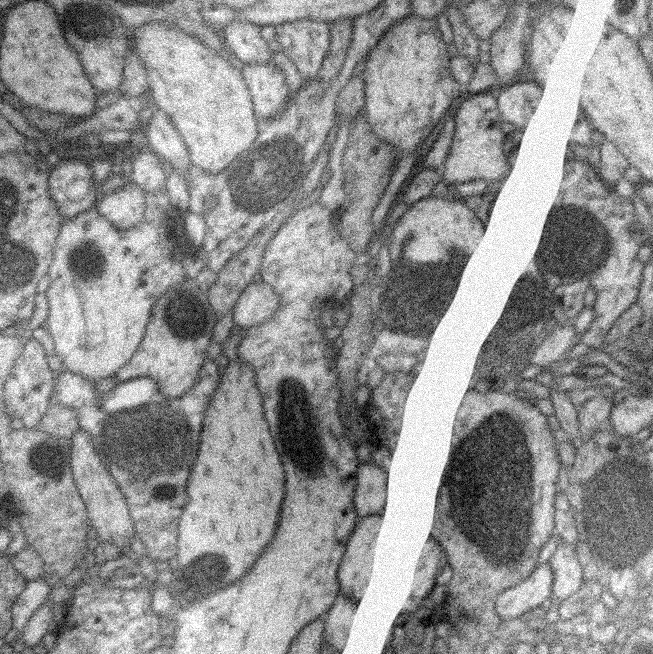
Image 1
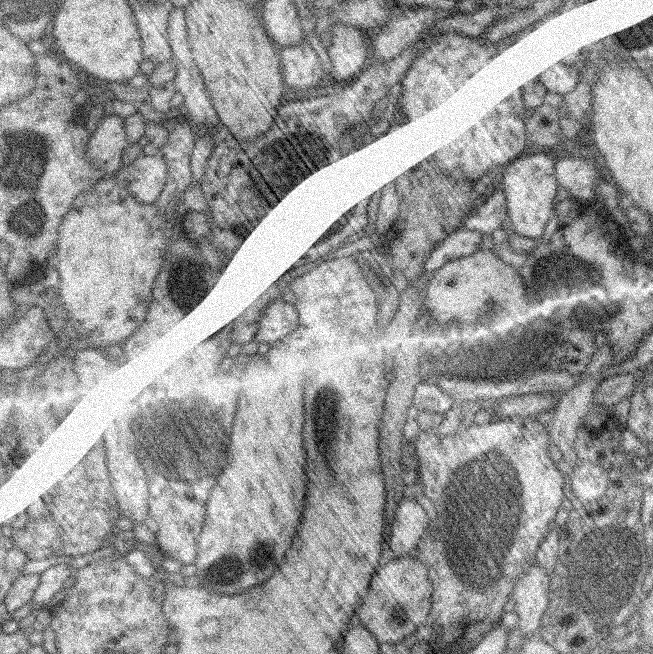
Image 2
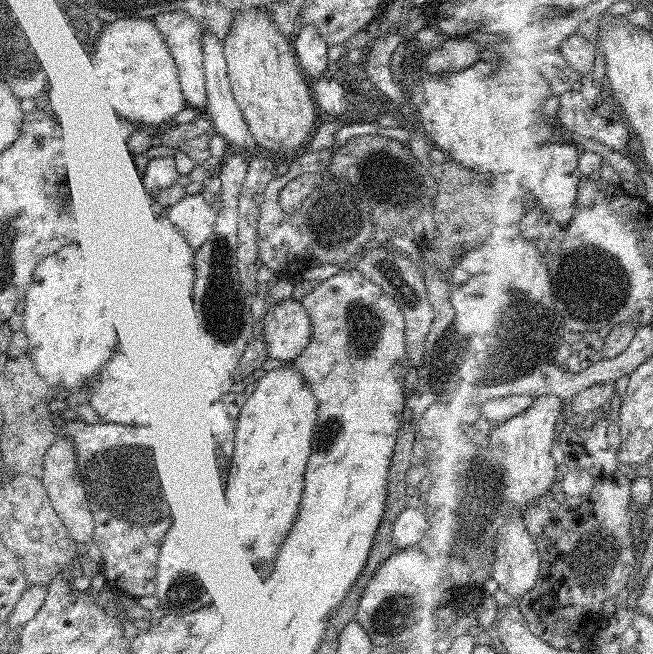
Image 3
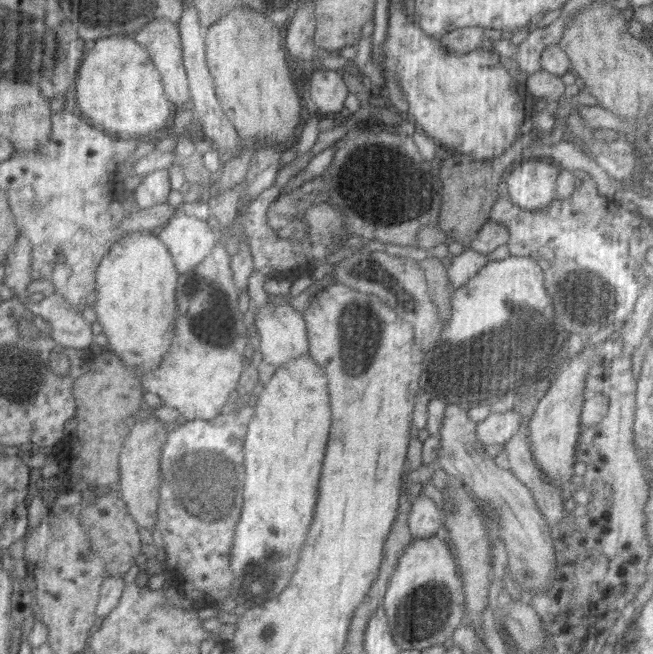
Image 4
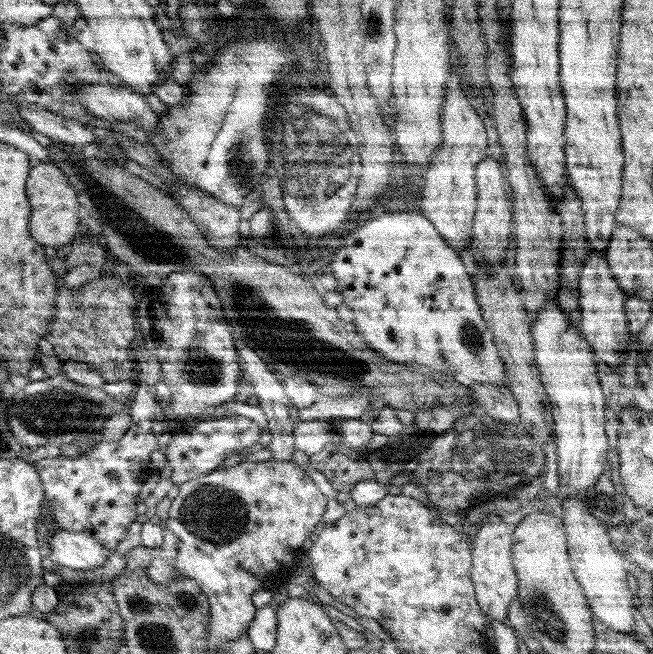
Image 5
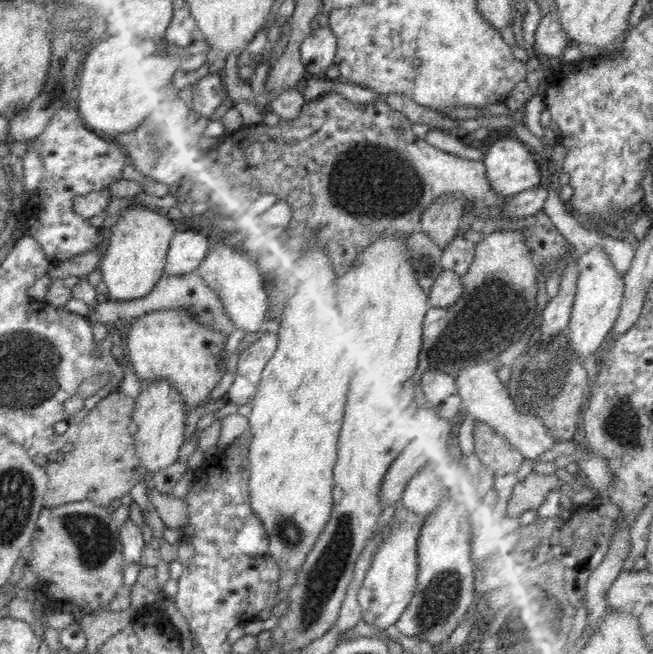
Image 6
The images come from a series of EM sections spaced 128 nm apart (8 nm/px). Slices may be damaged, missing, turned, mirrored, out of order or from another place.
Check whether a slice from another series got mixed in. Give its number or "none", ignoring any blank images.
5

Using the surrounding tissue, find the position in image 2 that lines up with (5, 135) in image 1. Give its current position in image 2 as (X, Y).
(47, 95)

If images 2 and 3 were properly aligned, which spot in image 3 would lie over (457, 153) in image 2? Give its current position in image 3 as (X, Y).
(475, 166)

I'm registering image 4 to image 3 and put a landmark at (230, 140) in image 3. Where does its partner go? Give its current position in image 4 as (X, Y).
(219, 156)

